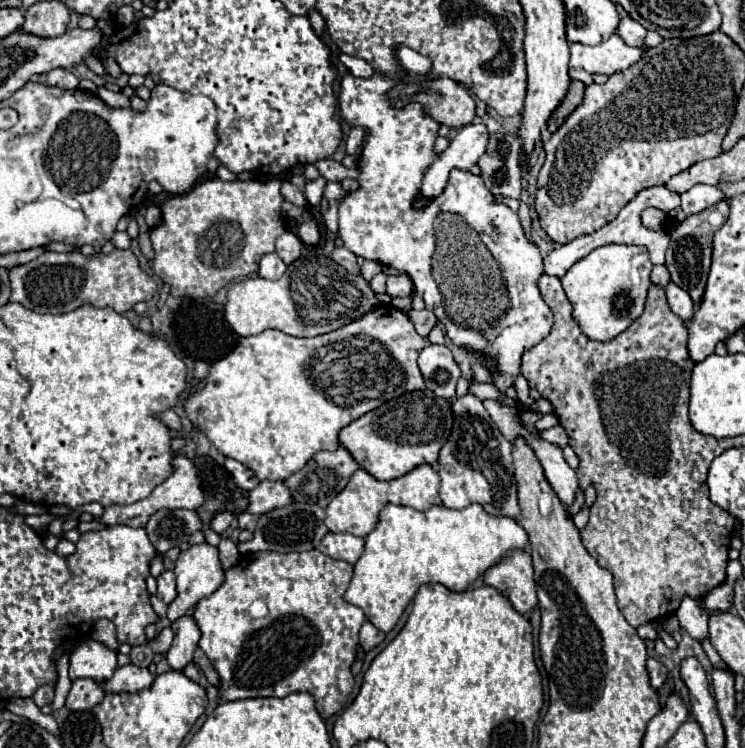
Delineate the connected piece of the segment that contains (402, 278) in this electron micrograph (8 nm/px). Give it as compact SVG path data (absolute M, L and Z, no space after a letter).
M397 275L387 279L387 293L391 297L409 297L413 293L413 283L407 275Z

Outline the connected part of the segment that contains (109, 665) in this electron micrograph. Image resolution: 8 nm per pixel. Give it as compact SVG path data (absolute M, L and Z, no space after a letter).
M97 641L81 643L69 655L69 679L91 677L95 681L107 681L117 669L117 655Z

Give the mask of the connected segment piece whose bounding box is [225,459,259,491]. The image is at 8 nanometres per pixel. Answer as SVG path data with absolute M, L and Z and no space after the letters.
M225 459L225 469L231 471L231 475L235 479L235 485L237 487L243 487L245 491L251 491L253 487L259 485L259 479L257 479L255 471L247 469L243 463L239 463L235 459Z

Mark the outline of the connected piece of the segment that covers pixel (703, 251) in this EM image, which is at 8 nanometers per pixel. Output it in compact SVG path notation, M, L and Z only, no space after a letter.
M723 199L717 205L707 207L701 213L689 215L685 221L681 221L671 231L671 243L667 249L665 267L671 273L671 281L677 283L679 287L683 287L695 299L695 303L699 303L699 299L703 297L703 287L707 283L707 271L711 265L711 249L713 249L713 235L727 221L727 215L729 215L729 201Z

